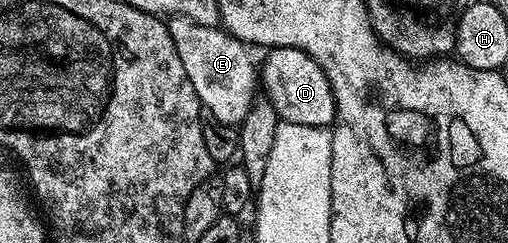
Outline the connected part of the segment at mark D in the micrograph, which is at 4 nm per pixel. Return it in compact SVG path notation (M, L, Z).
M275 47L266 55L269 56L259 63L259 87L264 98L271 101L278 120L295 125L332 128L337 106L327 73L323 73L323 69L319 69L307 53L294 47Z

